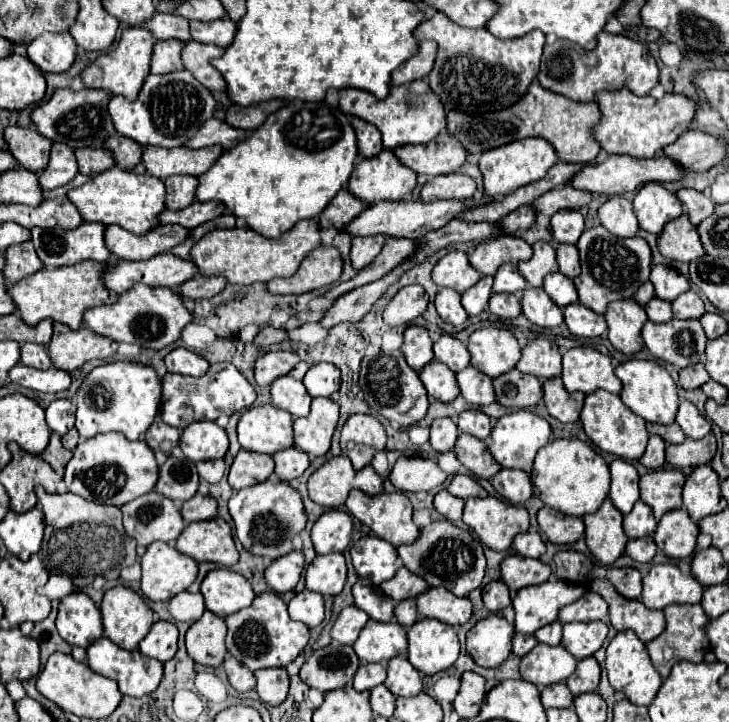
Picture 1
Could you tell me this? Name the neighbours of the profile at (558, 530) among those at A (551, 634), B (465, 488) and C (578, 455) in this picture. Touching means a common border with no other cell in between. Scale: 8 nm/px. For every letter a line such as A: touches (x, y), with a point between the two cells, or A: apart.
A: apart
B: apart
C: touches (562, 512)

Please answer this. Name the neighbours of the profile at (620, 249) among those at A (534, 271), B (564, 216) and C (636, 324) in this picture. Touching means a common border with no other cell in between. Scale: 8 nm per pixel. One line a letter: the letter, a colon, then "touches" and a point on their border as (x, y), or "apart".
A: apart
B: touches (580, 236)
C: touches (615, 300)

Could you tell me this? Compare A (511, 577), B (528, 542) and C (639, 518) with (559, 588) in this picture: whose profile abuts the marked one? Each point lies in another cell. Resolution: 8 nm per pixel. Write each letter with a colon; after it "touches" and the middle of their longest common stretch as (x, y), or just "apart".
A: touches (533, 585)
B: apart
C: apart

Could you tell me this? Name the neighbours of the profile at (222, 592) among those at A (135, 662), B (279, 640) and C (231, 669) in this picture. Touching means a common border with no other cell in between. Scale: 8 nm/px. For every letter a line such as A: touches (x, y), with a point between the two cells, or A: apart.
A: apart
B: touches (242, 608)
C: apart

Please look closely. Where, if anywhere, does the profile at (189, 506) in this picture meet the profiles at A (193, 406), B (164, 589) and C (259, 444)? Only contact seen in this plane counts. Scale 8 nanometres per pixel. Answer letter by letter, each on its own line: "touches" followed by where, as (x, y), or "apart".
A: apart
B: apart
C: apart

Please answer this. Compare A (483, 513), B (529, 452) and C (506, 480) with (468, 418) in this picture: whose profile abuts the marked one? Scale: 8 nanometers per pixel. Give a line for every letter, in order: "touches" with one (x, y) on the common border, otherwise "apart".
A: apart
B: touches (491, 431)
C: apart

